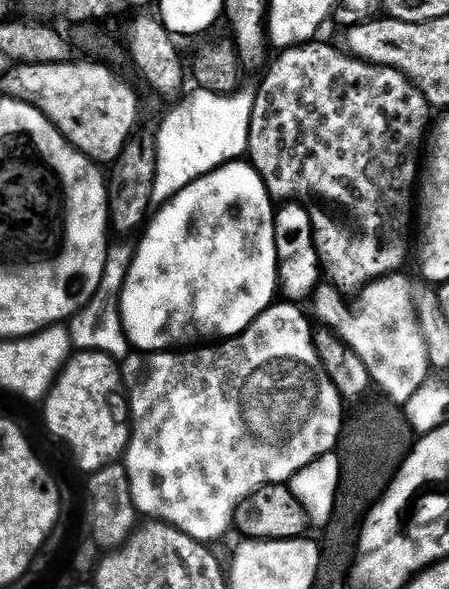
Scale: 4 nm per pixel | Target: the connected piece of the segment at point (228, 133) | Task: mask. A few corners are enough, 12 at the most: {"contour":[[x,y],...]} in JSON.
{"contour":[[195,90],[154,137],[152,205],[248,155],[253,104]]}

